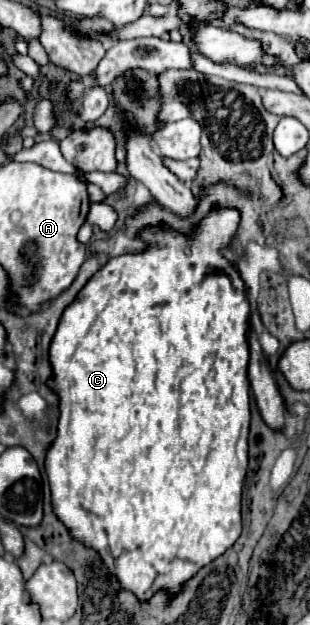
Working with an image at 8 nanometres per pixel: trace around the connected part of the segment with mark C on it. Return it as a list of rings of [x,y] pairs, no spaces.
[[[212,206],[212,210],[200,220],[190,236],[176,232],[164,224],[144,226],[138,232],[138,240],[146,244],[140,254],[122,254],[110,258],[82,288],[74,302],[62,314],[58,330],[50,344],[50,388],[60,398],[60,418],[54,442],[46,450],[46,474],[50,480],[52,508],[58,520],[68,528],[70,536],[86,548],[94,548],[102,556],[110,576],[122,584],[122,590],[134,592],[138,600],[146,602],[156,592],[176,596],[184,584],[196,576],[196,572],[224,554],[238,540],[240,500],[242,484],[248,468],[248,426],[250,426],[250,382],[248,382],[248,330],[250,330],[250,302],[248,288],[236,268],[236,262],[224,254],[230,252],[232,240],[240,224],[240,212],[236,208]]]

